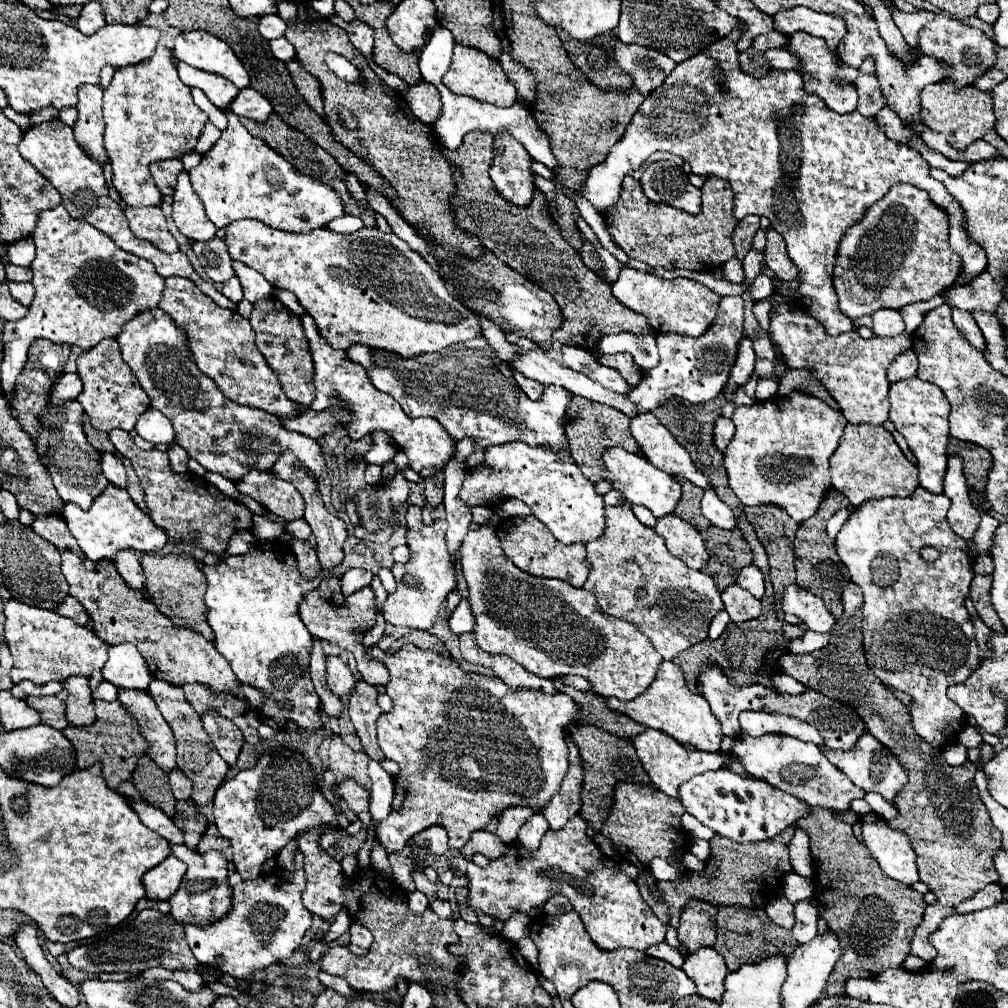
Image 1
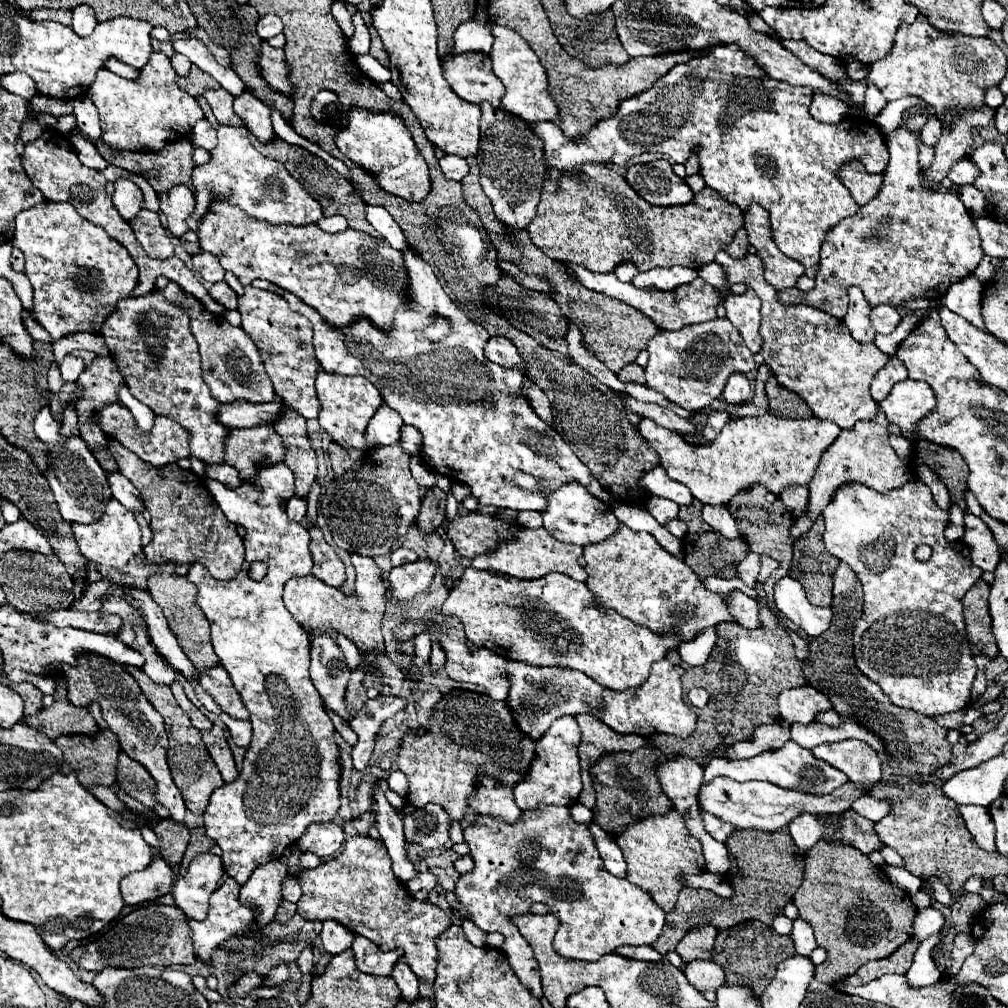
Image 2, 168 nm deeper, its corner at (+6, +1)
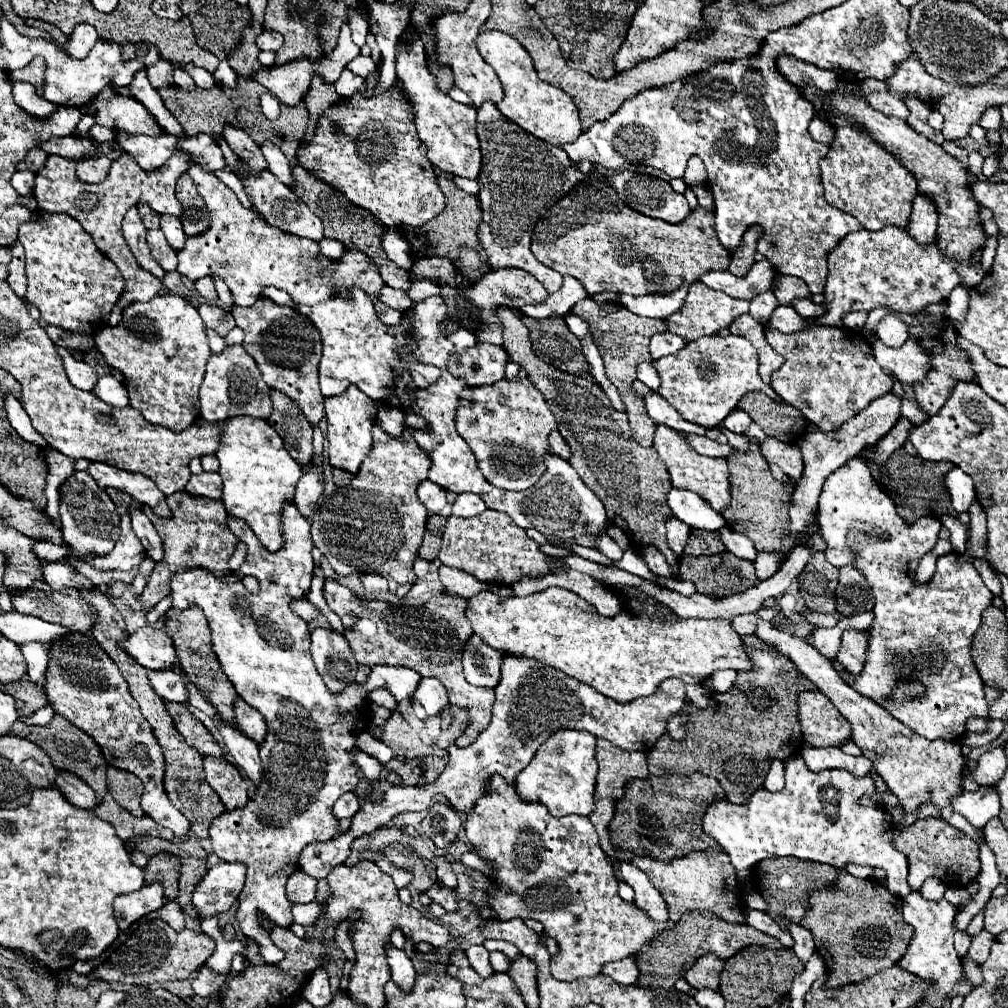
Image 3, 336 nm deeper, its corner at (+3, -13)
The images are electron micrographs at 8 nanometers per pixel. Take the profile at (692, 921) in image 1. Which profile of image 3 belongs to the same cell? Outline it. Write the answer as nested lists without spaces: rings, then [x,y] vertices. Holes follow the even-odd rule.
[[[705,954],[695,962],[693,970],[689,970],[685,974],[685,980],[697,990],[701,990],[701,988],[719,990],[719,974],[721,974],[721,970],[723,970],[723,960],[713,956],[713,954]]]

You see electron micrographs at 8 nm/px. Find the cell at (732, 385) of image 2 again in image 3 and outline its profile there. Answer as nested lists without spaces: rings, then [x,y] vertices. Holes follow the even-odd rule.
[[[733,410],[733,414],[729,414],[729,418],[725,418],[725,422],[721,426],[733,434],[745,434],[749,424],[751,424],[749,414],[745,414],[743,410]]]

